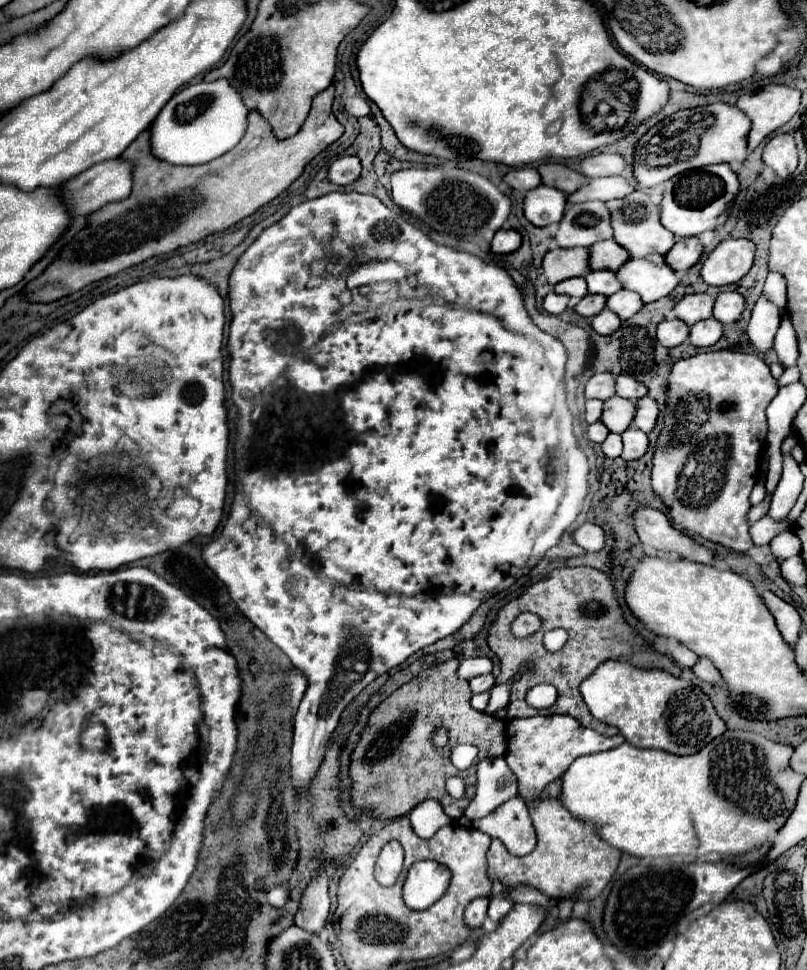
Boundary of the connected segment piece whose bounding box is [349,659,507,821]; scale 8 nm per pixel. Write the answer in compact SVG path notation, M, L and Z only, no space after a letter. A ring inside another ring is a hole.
M457 659L439 663L419 673L373 709L361 739L351 753L349 779L355 809L363 813L369 811L373 819L385 821L407 815L425 799L439 799L447 817L463 817L467 805L475 797L477 777L475 769L457 769L457 777L465 781L465 795L461 799L453 799L447 793L445 781L451 773L455 773L455 767L449 761L451 749L459 743L469 743L479 747L479 759L503 755L507 749L507 737L503 719L475 711L469 705L471 689L465 679L457 677L457 667ZM443 725L449 729L449 745L435 747L431 737L435 729Z

